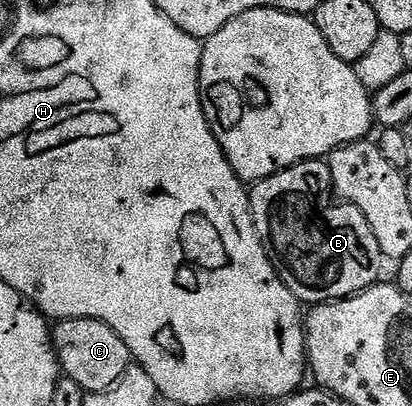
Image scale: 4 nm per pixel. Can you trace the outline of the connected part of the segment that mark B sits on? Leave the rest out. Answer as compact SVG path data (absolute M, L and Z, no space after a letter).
M324 160L300 161L298 165L287 167L267 179L256 182L249 189L249 210L253 212L253 225L271 259L275 271L283 279L287 288L306 306L324 305L330 301L344 301L356 293L363 292L382 280L383 258L379 251L379 239L371 231L363 211L359 207L336 203L326 209L316 209L309 198L309 185L305 181L325 181L329 167Z

